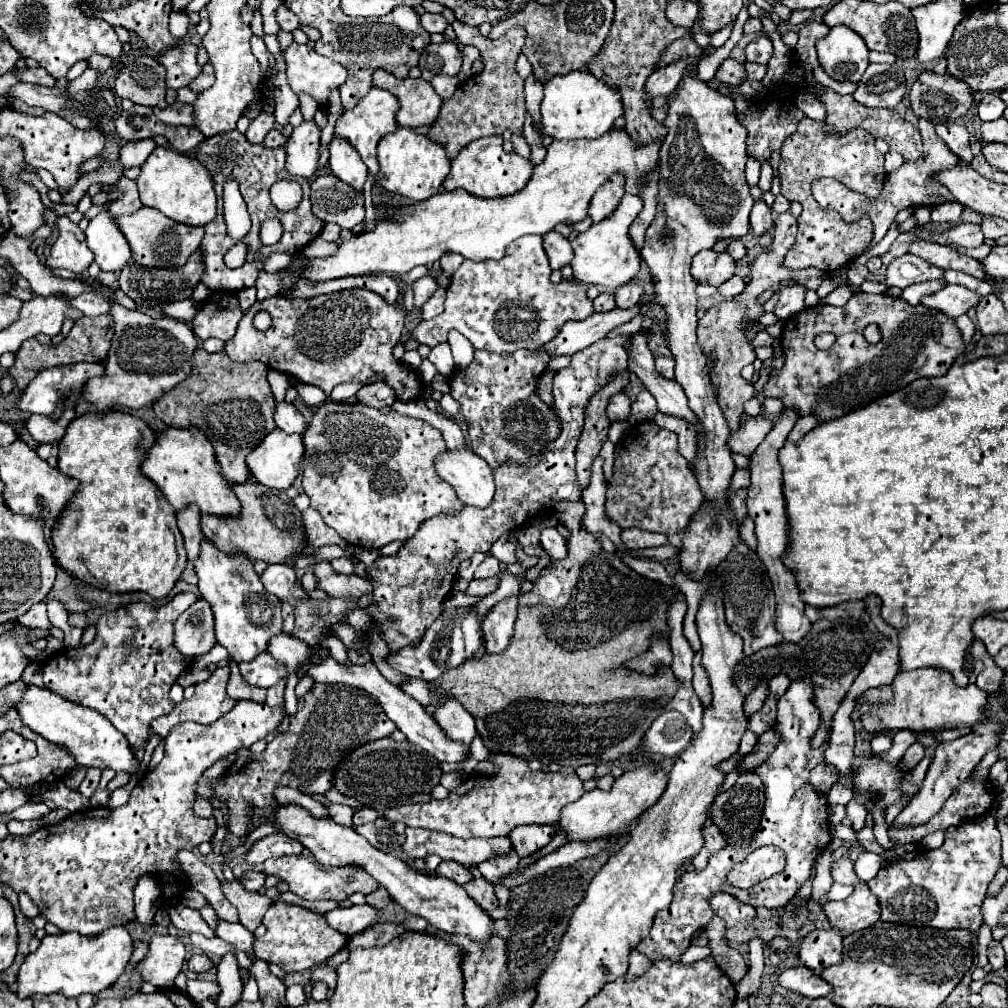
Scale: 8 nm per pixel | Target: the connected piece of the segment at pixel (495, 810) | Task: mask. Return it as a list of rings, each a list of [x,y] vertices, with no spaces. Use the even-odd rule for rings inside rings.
[[[490,754],[490,762],[500,766],[500,772],[496,776],[470,776],[456,790],[452,790],[446,800],[430,800],[426,804],[386,808],[384,818],[390,822],[402,822],[410,828],[426,828],[426,830],[444,832],[456,838],[496,838],[496,836],[508,836],[512,828],[522,824],[556,824],[560,810],[584,794],[582,780],[576,774],[570,774],[568,770],[548,772],[548,774],[532,772],[528,768],[528,760],[518,756],[506,756],[506,754],[498,754],[498,756]]]

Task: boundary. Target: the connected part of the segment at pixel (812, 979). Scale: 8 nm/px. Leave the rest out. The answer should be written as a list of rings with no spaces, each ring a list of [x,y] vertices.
[[[796,966],[780,972],[778,984],[794,994],[814,998],[830,998],[830,984],[826,984],[818,974],[810,972],[806,966]]]

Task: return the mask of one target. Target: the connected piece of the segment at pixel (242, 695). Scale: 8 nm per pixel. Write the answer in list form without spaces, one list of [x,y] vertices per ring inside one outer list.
[[[228,658],[227,664],[231,671],[230,684],[228,684],[228,696],[230,698],[234,698],[234,700],[254,700],[254,702],[266,700],[266,690],[246,684],[246,680],[238,672],[237,663],[232,658]]]

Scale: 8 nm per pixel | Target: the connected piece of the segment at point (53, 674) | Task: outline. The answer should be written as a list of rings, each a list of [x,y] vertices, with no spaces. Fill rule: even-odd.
[[[176,594],[164,606],[138,602],[118,608],[114,612],[104,612],[98,620],[98,634],[94,642],[80,648],[62,648],[42,662],[40,670],[44,686],[52,692],[58,692],[66,700],[100,712],[126,736],[134,750],[144,748],[150,738],[150,722],[158,716],[168,714],[174,708],[174,702],[170,700],[168,692],[178,680],[178,676],[188,668],[186,656],[174,646],[174,622],[194,600],[194,594]]]

